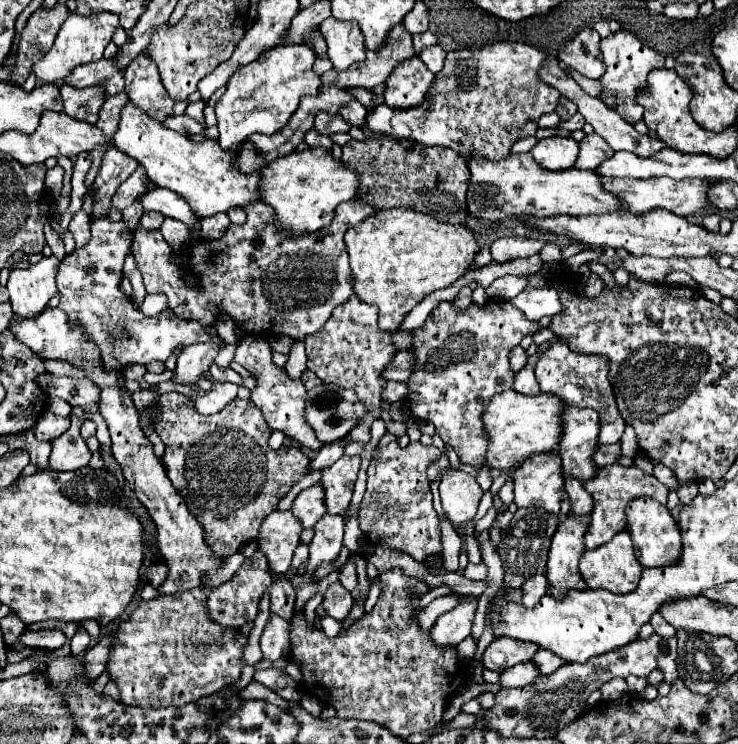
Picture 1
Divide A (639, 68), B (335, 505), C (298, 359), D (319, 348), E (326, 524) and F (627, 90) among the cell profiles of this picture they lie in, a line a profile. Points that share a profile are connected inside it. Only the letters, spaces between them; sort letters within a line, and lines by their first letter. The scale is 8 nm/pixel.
A F
B
C
D
E

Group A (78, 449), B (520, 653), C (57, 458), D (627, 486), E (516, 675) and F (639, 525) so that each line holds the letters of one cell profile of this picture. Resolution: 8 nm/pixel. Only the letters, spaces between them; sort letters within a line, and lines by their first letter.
A C
B
D
E
F

